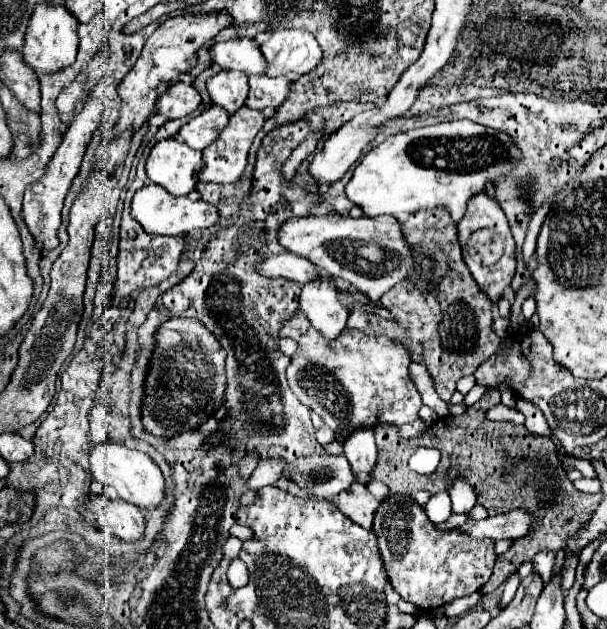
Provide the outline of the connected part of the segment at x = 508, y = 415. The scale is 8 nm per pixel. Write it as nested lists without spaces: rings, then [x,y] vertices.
[[[499,403],[486,412],[486,418],[492,421],[509,421],[520,425],[525,423],[525,416],[516,409],[511,409]]]

